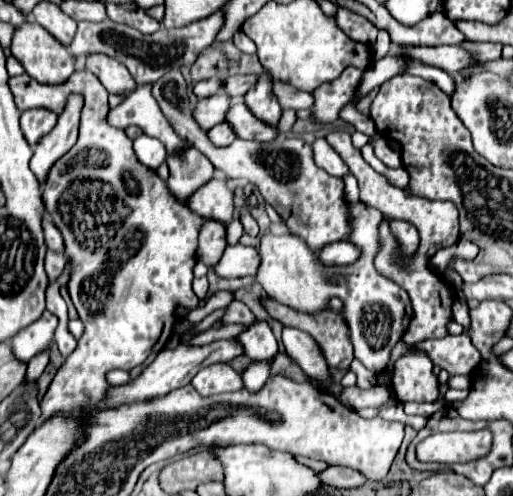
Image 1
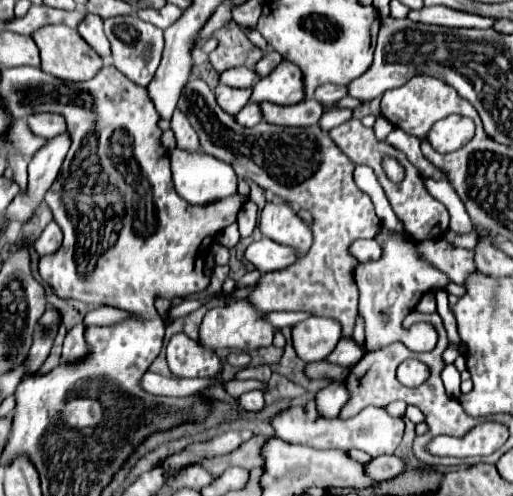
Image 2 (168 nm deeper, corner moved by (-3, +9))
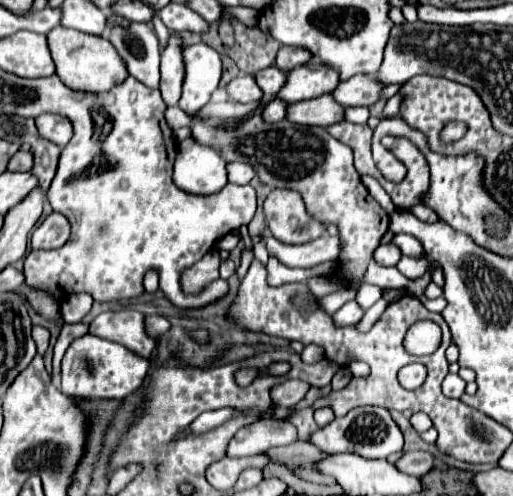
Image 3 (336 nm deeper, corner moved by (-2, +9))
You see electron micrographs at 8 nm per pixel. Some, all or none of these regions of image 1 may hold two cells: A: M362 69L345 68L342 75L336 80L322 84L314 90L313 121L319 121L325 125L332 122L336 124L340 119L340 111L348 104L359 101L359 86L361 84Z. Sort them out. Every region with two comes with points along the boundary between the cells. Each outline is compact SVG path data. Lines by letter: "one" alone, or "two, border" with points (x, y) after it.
A: one

